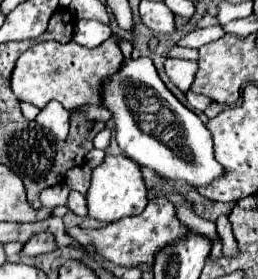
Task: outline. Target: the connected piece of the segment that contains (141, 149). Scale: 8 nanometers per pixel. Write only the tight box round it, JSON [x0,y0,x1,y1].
[103,58,223,186]

